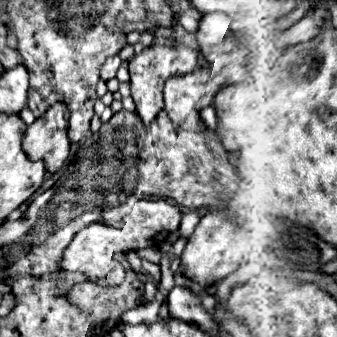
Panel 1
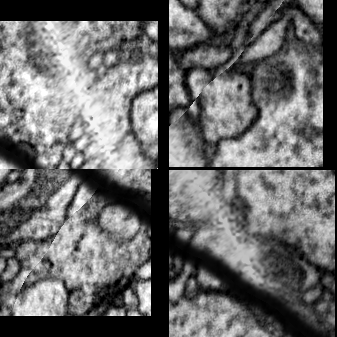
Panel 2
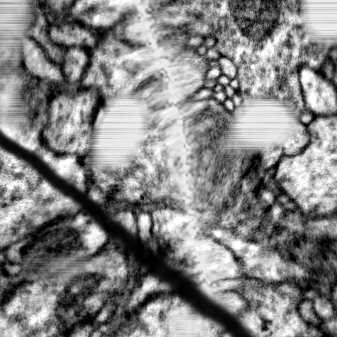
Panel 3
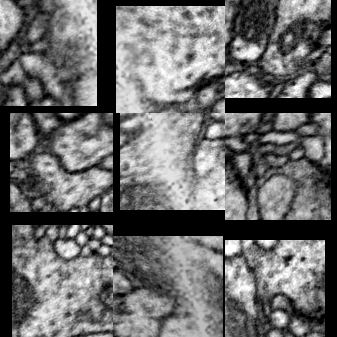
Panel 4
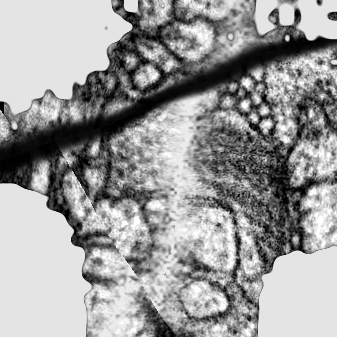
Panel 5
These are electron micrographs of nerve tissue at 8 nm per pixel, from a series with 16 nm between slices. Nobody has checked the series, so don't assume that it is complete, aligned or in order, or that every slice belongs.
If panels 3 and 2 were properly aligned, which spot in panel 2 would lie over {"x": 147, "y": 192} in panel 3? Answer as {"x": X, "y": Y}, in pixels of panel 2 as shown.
{"x": 181, "y": 211}

